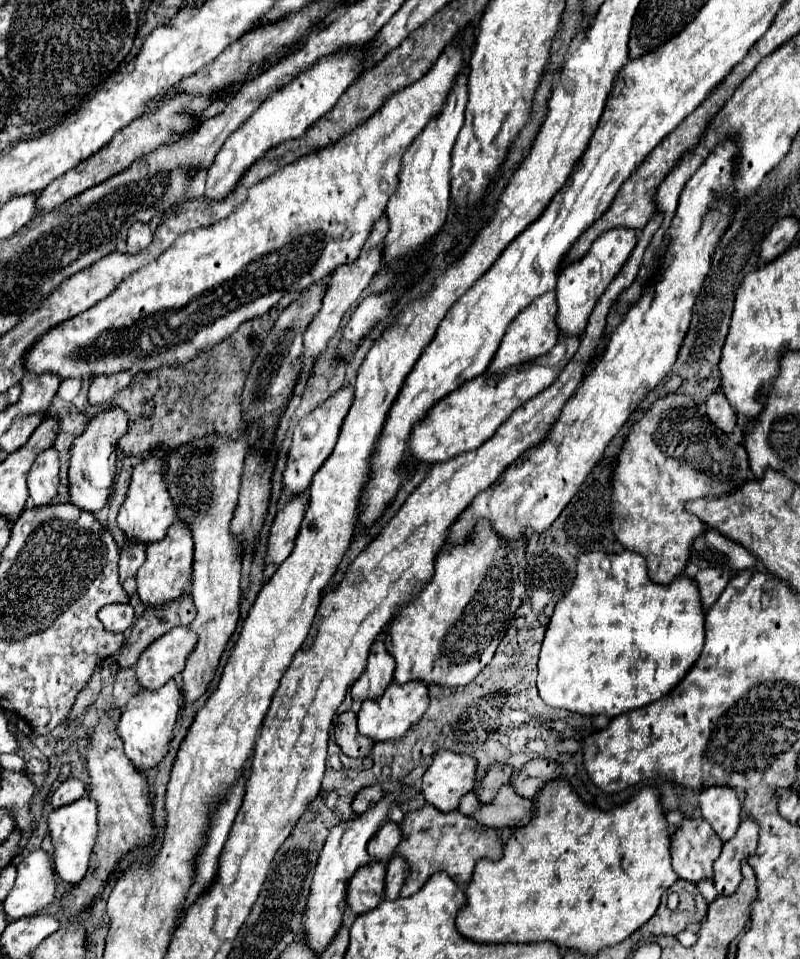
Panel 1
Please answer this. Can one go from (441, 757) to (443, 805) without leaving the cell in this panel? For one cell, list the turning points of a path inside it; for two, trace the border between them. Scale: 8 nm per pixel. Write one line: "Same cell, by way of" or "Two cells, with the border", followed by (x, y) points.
Same cell, by way of (443, 781)

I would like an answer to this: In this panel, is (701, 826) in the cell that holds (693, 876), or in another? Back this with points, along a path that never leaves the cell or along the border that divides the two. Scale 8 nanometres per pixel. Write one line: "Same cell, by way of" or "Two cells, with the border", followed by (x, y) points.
Same cell, by way of (694, 876), (697, 871), (691, 862), (701, 841)

